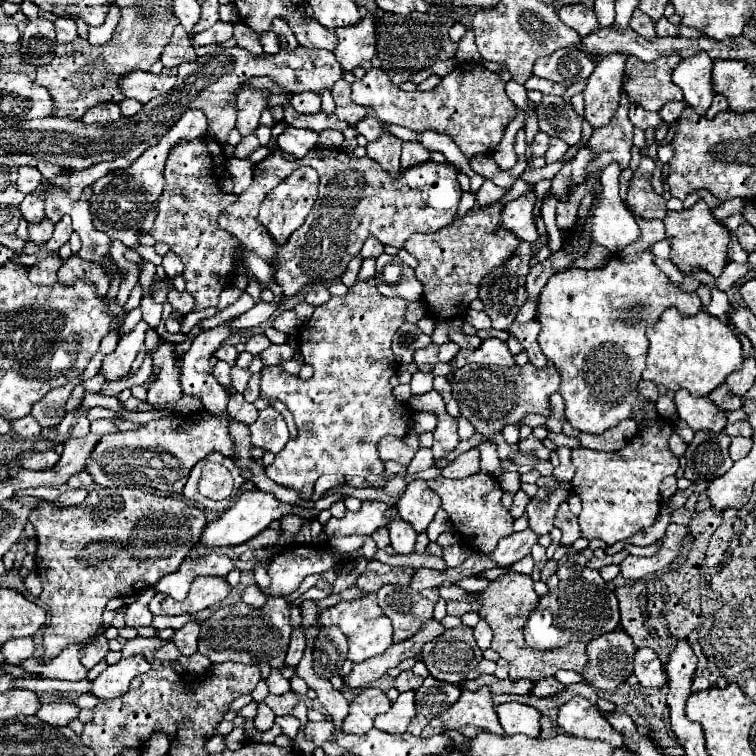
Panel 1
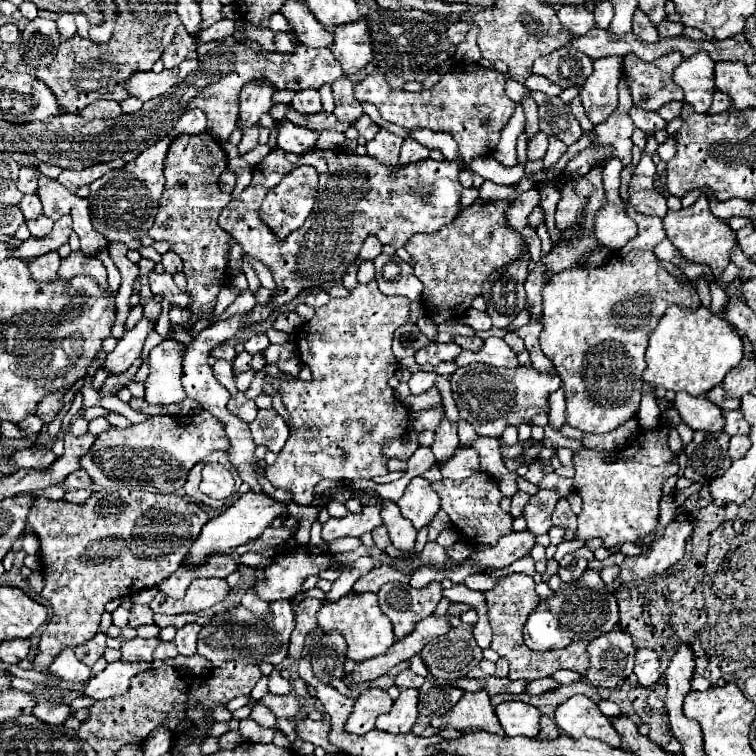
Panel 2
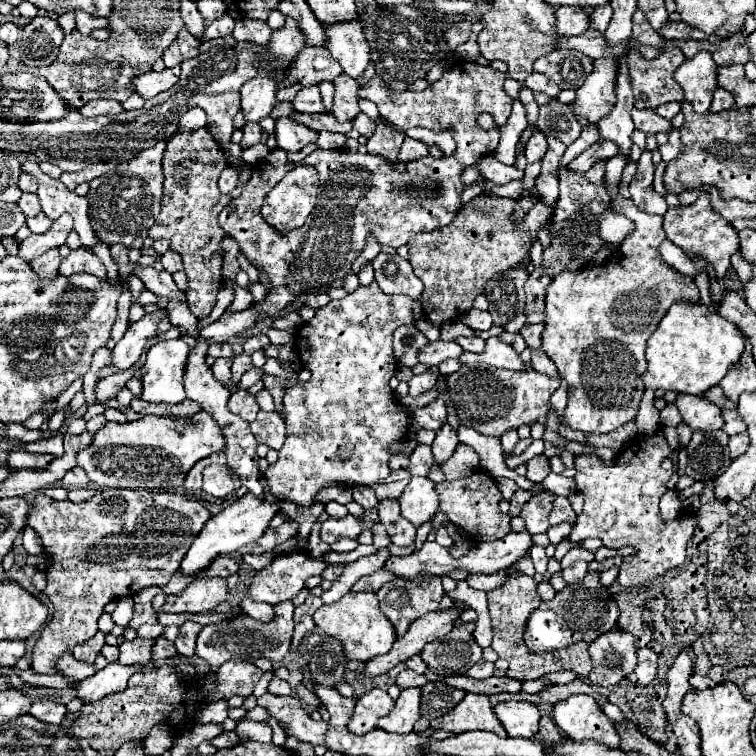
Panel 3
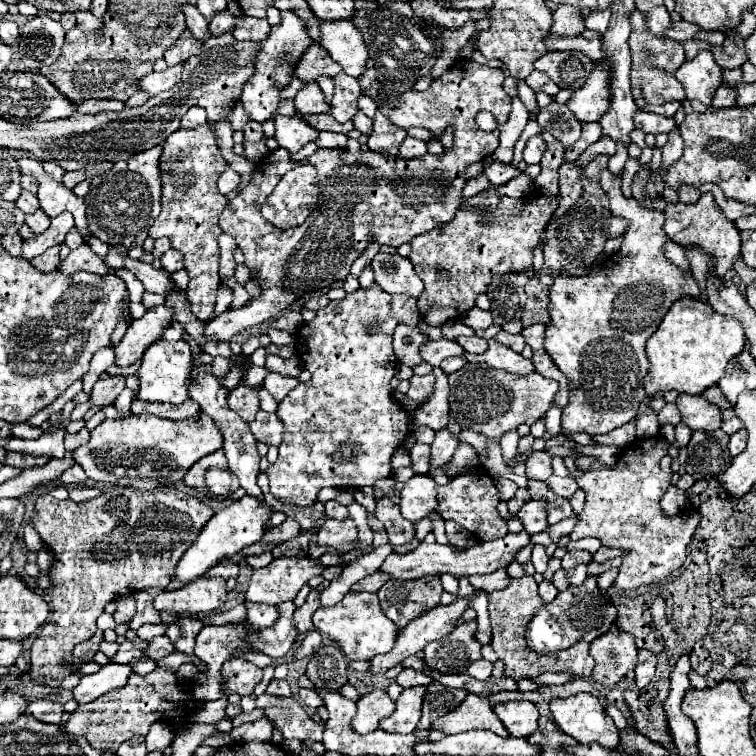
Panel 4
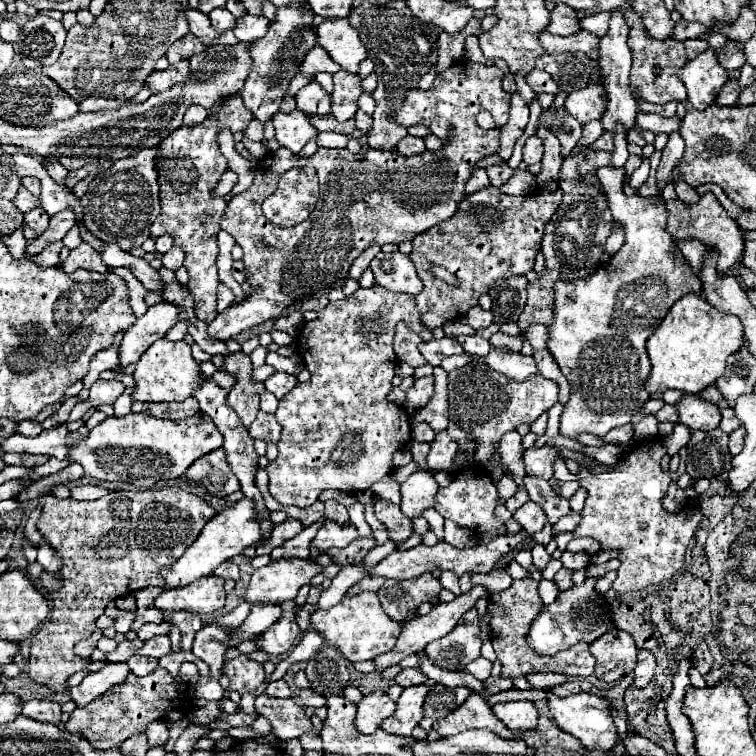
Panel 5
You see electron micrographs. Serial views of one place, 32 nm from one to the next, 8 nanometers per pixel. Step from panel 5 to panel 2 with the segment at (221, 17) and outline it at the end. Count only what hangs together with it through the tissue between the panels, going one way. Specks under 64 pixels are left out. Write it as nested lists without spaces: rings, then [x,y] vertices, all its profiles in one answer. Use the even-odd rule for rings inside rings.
[[[218,20],[216,24],[212,24],[210,28],[202,30],[196,36],[196,44],[206,44],[206,42],[212,42],[212,40],[224,40],[232,34],[234,34],[234,22],[232,20]]]

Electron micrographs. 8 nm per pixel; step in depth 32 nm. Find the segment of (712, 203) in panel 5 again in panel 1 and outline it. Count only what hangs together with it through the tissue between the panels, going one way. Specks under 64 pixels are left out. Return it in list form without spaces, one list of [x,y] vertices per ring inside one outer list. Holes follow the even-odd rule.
[[[700,200],[692,208],[682,212],[668,210],[664,218],[664,226],[666,226],[666,238],[670,242],[670,260],[682,274],[690,274],[694,268],[702,268],[714,278],[722,274],[728,256],[730,232],[712,216],[706,202]]]

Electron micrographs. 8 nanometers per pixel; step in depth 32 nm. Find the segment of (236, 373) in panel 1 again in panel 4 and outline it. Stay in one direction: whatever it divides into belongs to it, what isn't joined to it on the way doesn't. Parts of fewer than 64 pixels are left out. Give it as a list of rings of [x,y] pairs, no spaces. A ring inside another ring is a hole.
[[[250,366],[248,368],[248,372],[246,372],[246,376],[244,376],[244,384],[248,382],[250,386],[258,386],[258,384],[262,384],[264,382],[264,376],[268,374],[268,370],[266,368],[258,368],[258,366]]]

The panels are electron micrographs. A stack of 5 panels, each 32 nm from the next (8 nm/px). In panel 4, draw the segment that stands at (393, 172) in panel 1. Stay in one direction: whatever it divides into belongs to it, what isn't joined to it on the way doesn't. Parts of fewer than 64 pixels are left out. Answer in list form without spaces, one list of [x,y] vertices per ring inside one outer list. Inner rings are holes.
[[[380,110],[374,118],[374,132],[368,138],[368,150],[382,152],[388,156],[398,156],[398,148],[406,138],[406,130],[394,126]]]

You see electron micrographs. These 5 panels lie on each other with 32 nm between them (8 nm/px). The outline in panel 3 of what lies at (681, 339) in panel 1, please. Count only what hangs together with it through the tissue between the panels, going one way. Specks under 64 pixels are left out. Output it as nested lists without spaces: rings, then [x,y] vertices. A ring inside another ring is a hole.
[[[688,302],[672,304],[654,334],[648,338],[648,368],[642,376],[648,388],[646,394],[654,394],[658,388],[662,388],[702,396],[726,376],[732,364],[740,360],[742,350],[744,336],[740,334],[738,326],[722,318],[710,306]]]

